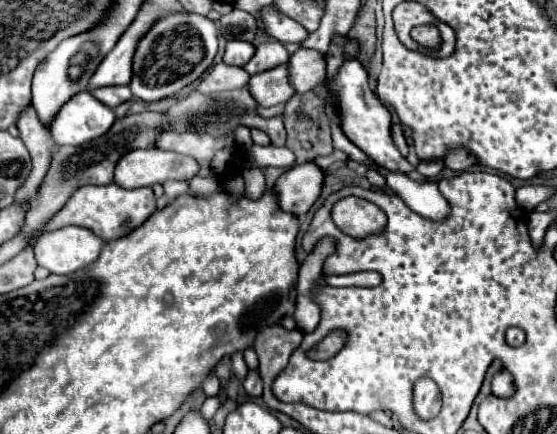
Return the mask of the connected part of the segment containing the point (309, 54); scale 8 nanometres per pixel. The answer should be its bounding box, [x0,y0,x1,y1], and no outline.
[288,48,326,92]

